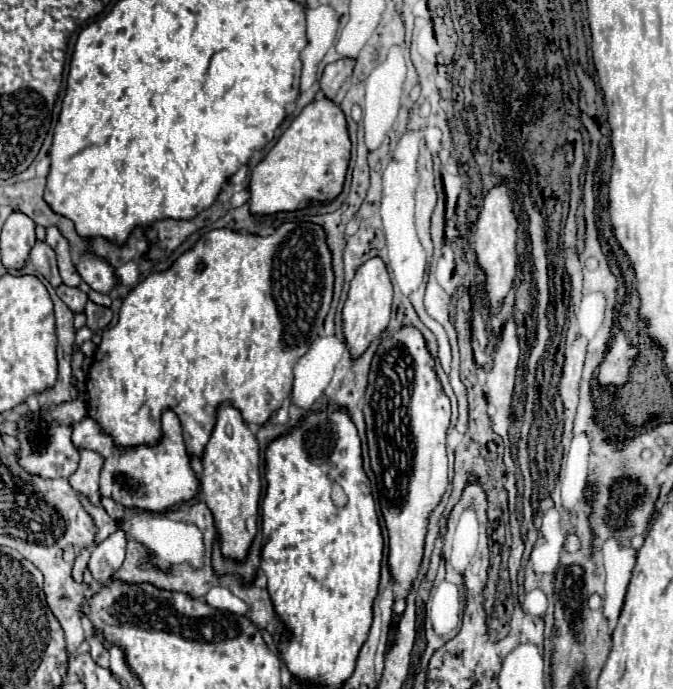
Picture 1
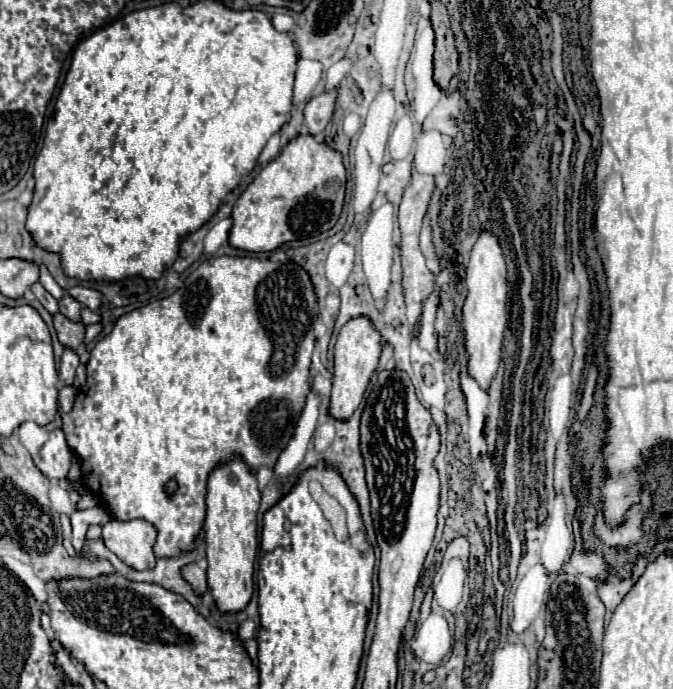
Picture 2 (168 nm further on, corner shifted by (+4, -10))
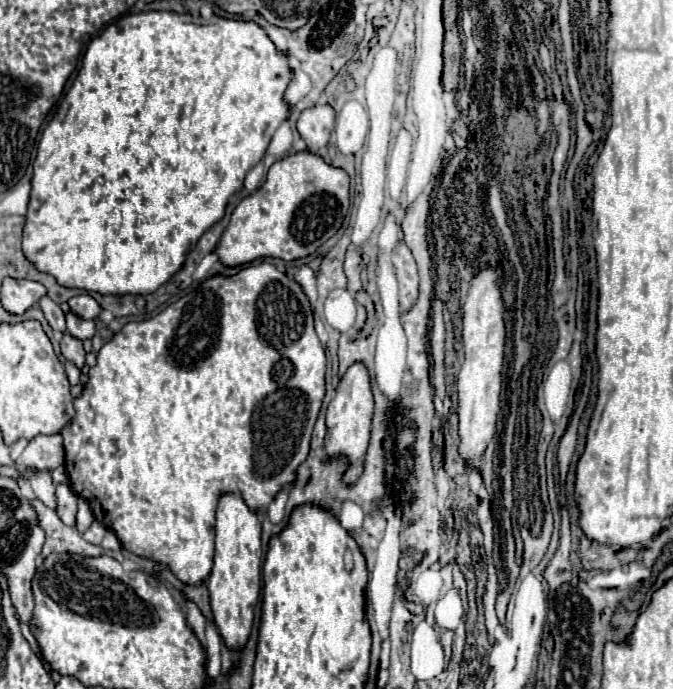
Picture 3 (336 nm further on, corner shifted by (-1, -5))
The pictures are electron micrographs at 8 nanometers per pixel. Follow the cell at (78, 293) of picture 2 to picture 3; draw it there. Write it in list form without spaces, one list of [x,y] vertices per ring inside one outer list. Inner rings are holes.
[[[90,294],[70,298],[68,306],[70,306],[70,312],[74,312],[82,320],[94,320],[100,314],[100,306]]]

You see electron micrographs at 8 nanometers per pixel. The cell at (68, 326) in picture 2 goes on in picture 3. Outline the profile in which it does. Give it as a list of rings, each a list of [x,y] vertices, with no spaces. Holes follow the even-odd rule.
[[[64,334],[62,342],[60,342],[60,348],[62,348],[62,356],[66,358],[66,362],[72,362],[76,368],[82,370],[84,358],[86,358],[82,342],[74,342],[74,338],[70,338],[70,334]]]

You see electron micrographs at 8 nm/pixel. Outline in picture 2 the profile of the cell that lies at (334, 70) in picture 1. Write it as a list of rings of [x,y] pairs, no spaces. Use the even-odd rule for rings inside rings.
[[[337,89],[331,91],[323,91],[317,97],[313,97],[307,105],[305,105],[305,123],[307,123],[307,131],[315,137],[319,137],[327,123],[333,117],[333,109],[337,103]]]

